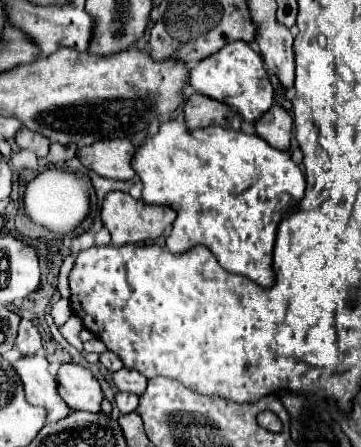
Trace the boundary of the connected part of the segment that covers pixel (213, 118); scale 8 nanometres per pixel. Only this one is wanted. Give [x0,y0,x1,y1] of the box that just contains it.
[183,93,241,129]

